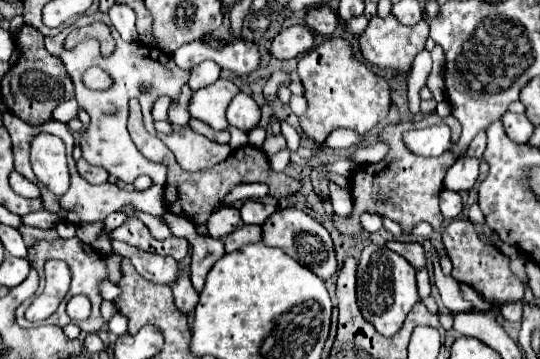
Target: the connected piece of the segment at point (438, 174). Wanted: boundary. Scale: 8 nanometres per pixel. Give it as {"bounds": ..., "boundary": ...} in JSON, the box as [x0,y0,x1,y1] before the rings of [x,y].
{"bounds":[334,124,457,235],"boundary":[[[389,124],[385,128],[383,136],[385,136],[385,144],[389,146],[385,160],[381,160],[377,164],[361,164],[359,166],[359,180],[351,180],[352,214],[349,219],[339,217],[334,213],[335,227],[345,235],[357,235],[362,230],[361,214],[370,212],[395,220],[397,224],[401,224],[405,234],[411,234],[411,230],[419,222],[429,222],[435,232],[441,232],[443,216],[439,212],[439,192],[443,190],[445,172],[449,170],[449,166],[453,166],[453,162],[457,158],[453,156],[451,150],[447,150],[445,154],[441,154],[435,160],[421,160],[421,158],[413,158],[413,156],[405,158],[401,162],[403,164],[401,176],[395,176],[395,180],[393,180],[393,124]]]}

